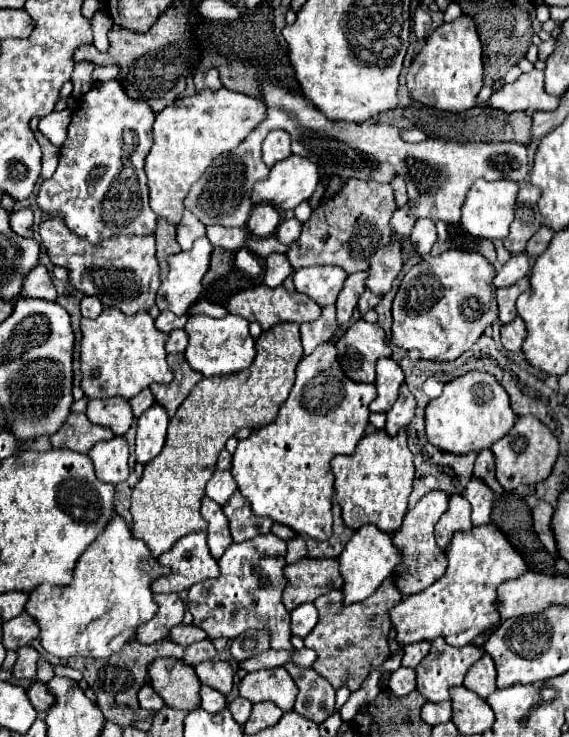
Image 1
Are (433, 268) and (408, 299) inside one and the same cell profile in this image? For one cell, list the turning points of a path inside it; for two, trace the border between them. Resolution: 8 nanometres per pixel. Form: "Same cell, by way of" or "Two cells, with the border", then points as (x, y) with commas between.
Same cell, by way of (423, 296), (414, 304)

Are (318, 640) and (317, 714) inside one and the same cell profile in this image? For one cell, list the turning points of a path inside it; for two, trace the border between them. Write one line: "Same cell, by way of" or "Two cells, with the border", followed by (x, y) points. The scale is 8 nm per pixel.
Two cells, with the border (314, 668), (314, 671), (324, 677), (324, 679), (327, 679), (335, 690)

